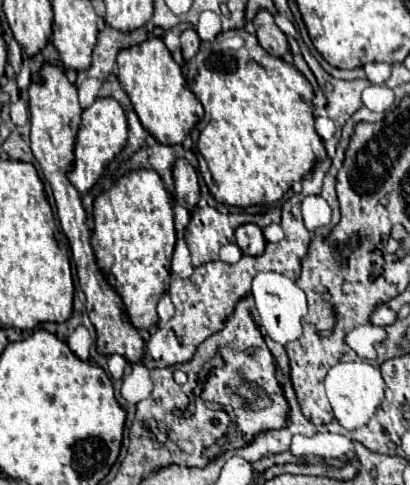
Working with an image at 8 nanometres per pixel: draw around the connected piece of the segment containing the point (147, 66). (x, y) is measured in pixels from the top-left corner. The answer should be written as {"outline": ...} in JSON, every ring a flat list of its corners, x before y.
{"outline":[[151,37,135,47,121,49,121,53,117,53,117,79,129,95,143,127,161,143,181,143,203,117,201,101,197,101,193,91,187,87,181,67,173,61,161,37]]}

